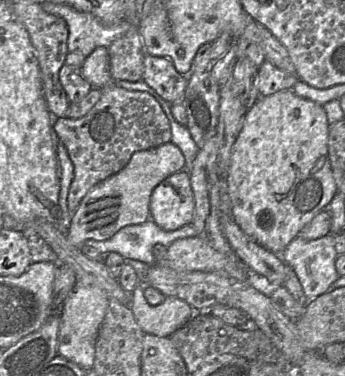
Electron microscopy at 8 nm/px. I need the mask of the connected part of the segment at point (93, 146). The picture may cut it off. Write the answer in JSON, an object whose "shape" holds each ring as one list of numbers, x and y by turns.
{"shape":[[113,81,101,88,99,101,85,116,54,118,53,129,65,145,74,166,67,198,71,215,88,191,123,169,133,153,171,140,170,123,158,101,147,92,127,90]]}

